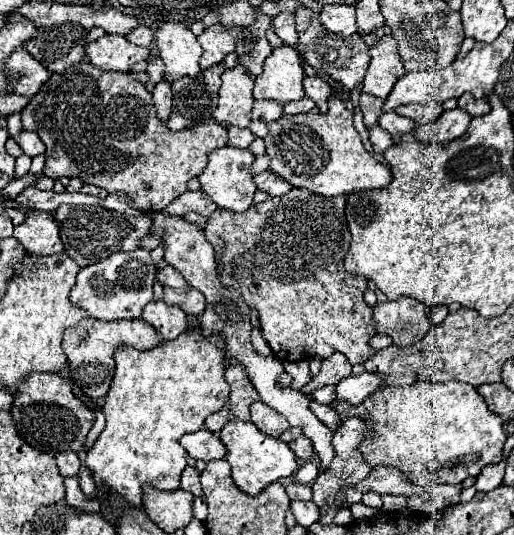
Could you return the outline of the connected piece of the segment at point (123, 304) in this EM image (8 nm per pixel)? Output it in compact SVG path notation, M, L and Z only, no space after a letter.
M136 248L132 252L118 252L90 264L78 272L76 284L70 290L70 302L84 308L88 316L98 320L122 320L122 318L140 318L142 308L152 302L152 286L156 280L156 266L148 250Z

